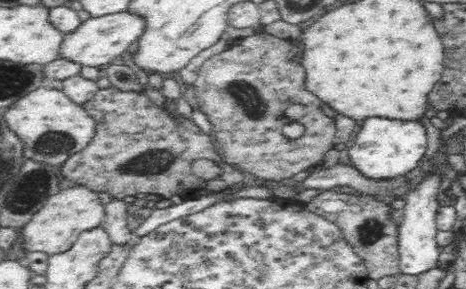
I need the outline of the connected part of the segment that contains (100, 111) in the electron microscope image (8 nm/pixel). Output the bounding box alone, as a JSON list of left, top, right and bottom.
[61,74,245,200]

